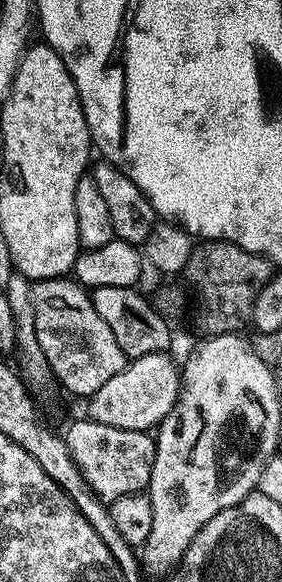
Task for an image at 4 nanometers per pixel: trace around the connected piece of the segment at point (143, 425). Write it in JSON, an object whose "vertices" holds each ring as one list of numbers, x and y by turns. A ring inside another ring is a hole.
{"vertices":[[170,353,150,354,128,361,127,367,102,388,97,388,86,403,86,417,97,424,109,424,109,428,150,431,169,416,179,399,181,370,171,359]]}

